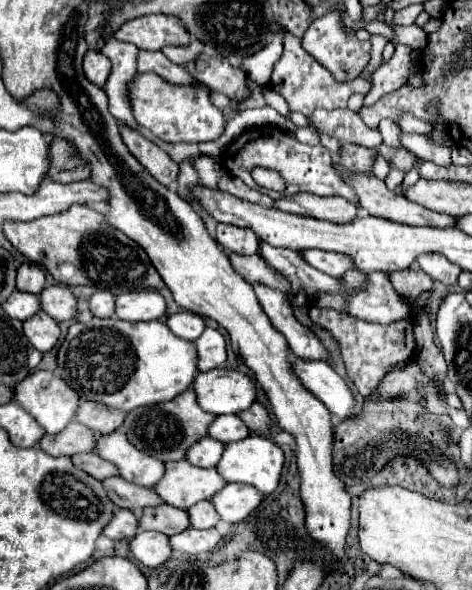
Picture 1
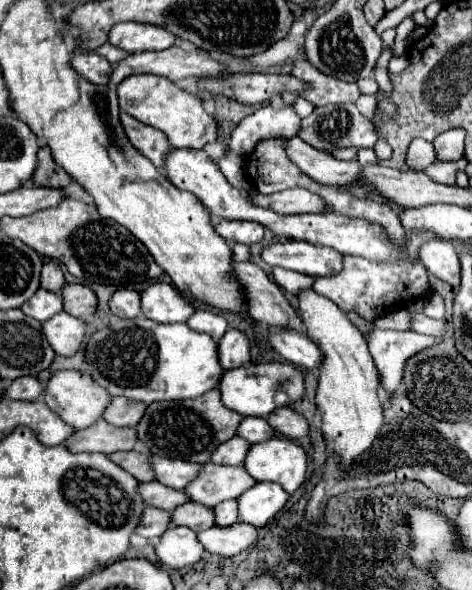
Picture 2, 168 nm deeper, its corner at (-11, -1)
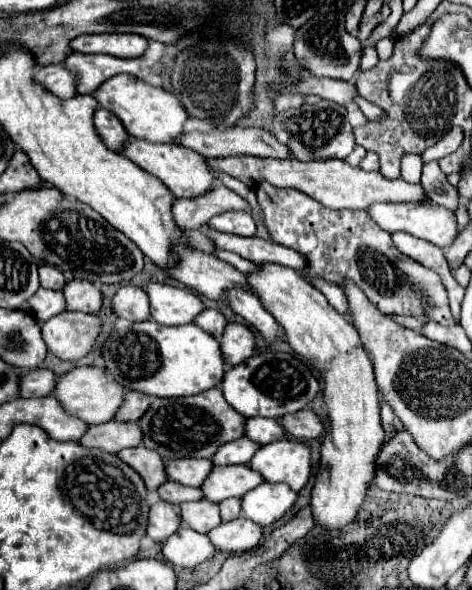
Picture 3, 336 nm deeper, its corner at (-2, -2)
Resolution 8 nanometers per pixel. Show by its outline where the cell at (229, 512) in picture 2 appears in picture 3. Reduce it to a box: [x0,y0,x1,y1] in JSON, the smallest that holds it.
[218,499,240,521]

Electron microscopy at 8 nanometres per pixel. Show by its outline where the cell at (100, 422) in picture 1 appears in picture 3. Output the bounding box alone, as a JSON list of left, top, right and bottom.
[114,391,152,421]

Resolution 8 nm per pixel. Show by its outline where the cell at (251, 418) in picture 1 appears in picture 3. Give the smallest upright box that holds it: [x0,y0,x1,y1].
[280,409,322,441]

